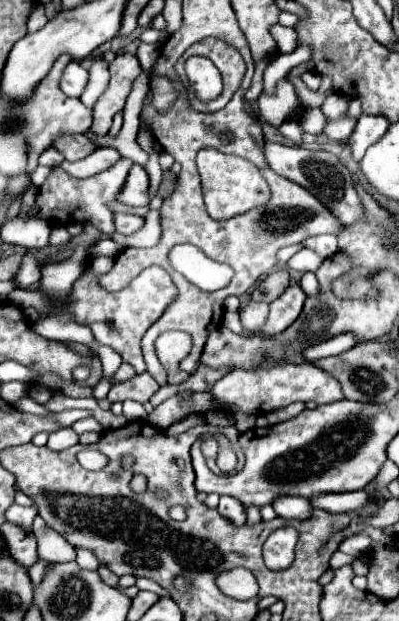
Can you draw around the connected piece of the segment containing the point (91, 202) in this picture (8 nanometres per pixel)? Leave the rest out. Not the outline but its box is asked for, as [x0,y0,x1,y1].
[24,158,134,236]

